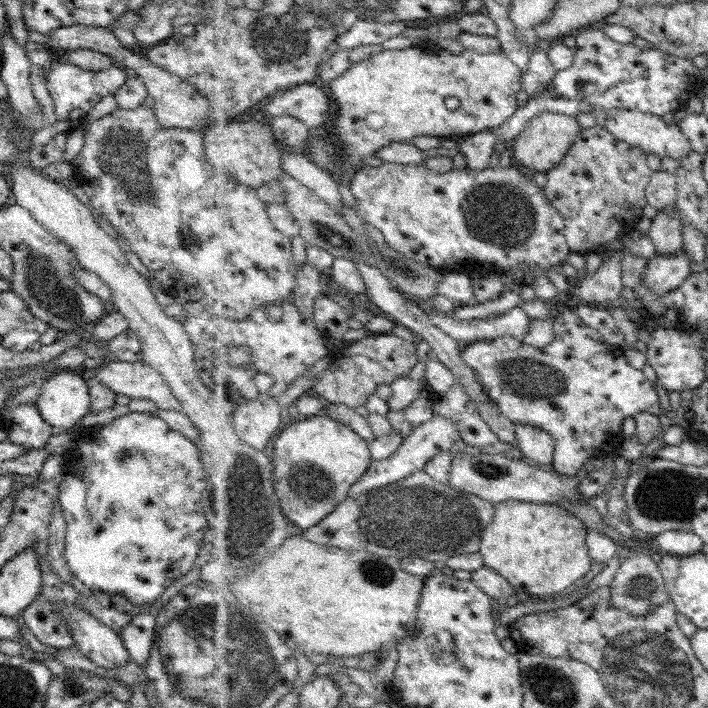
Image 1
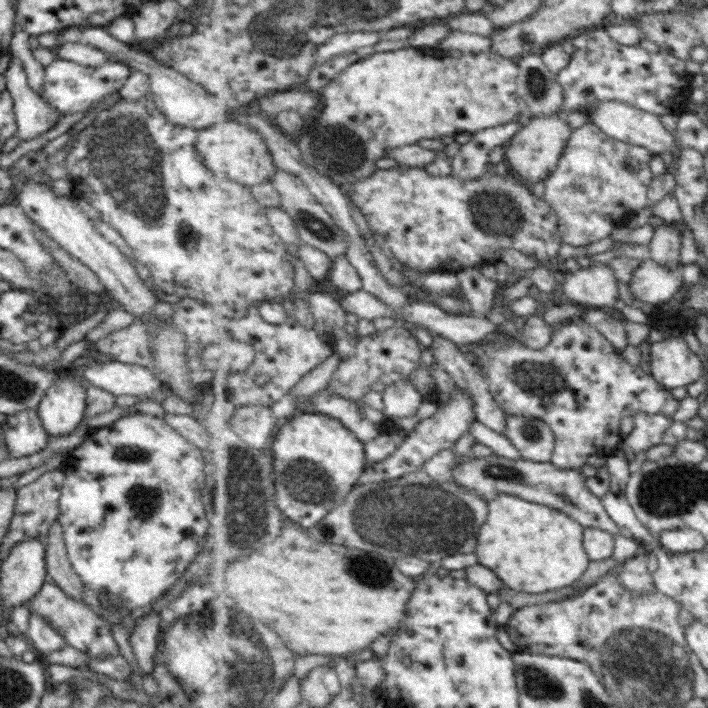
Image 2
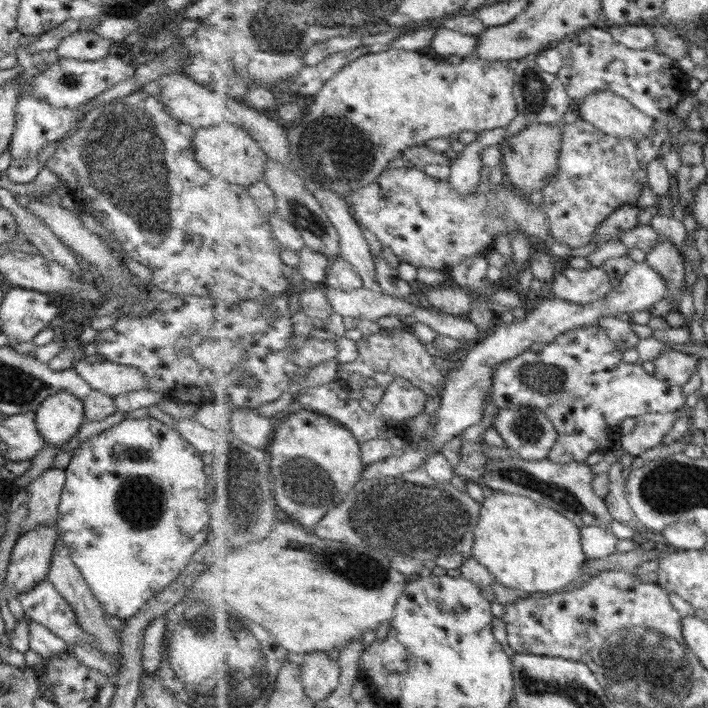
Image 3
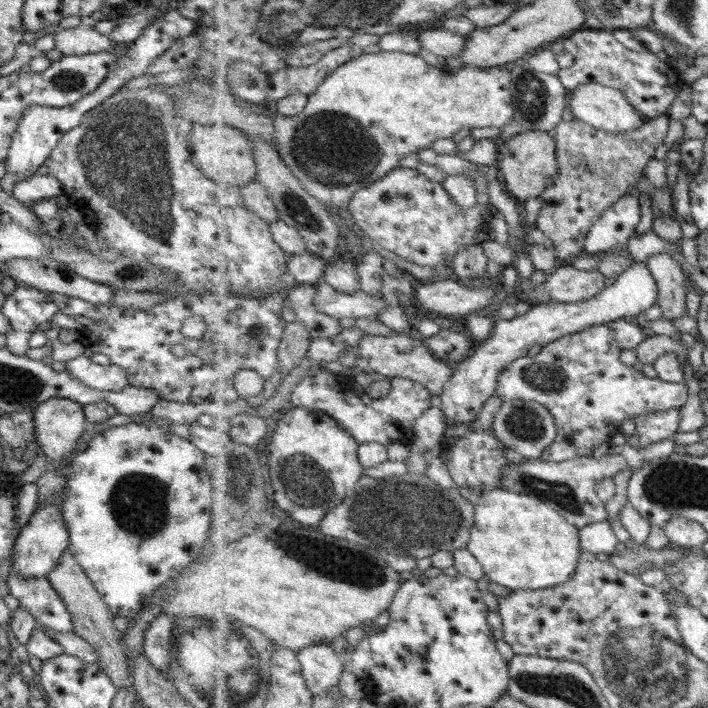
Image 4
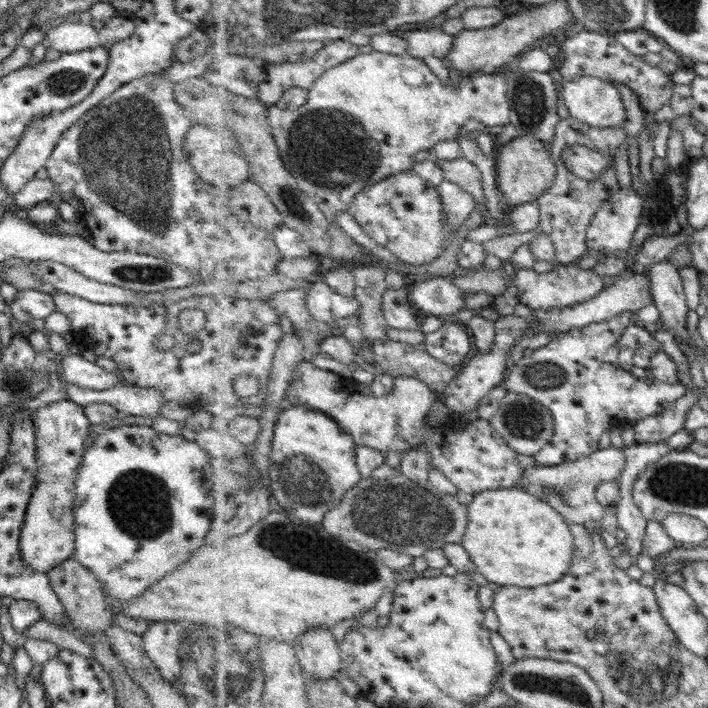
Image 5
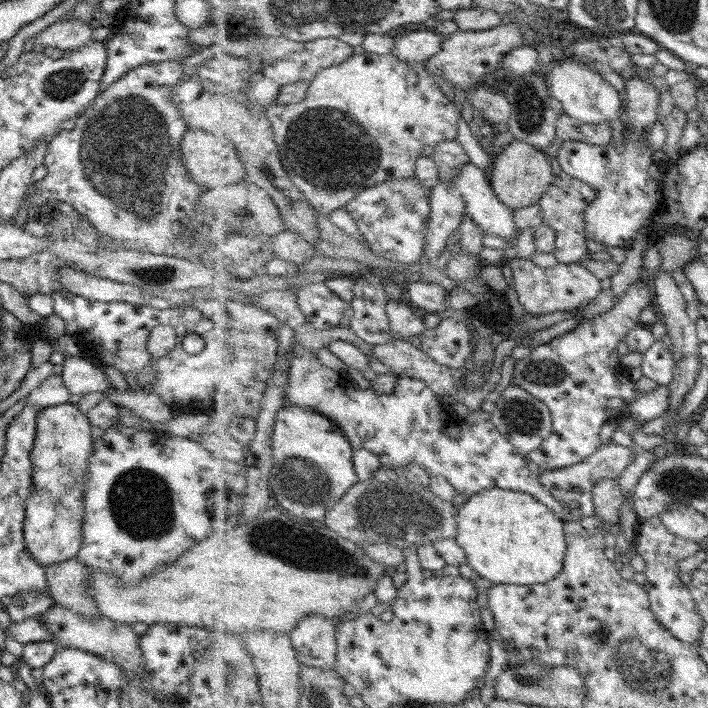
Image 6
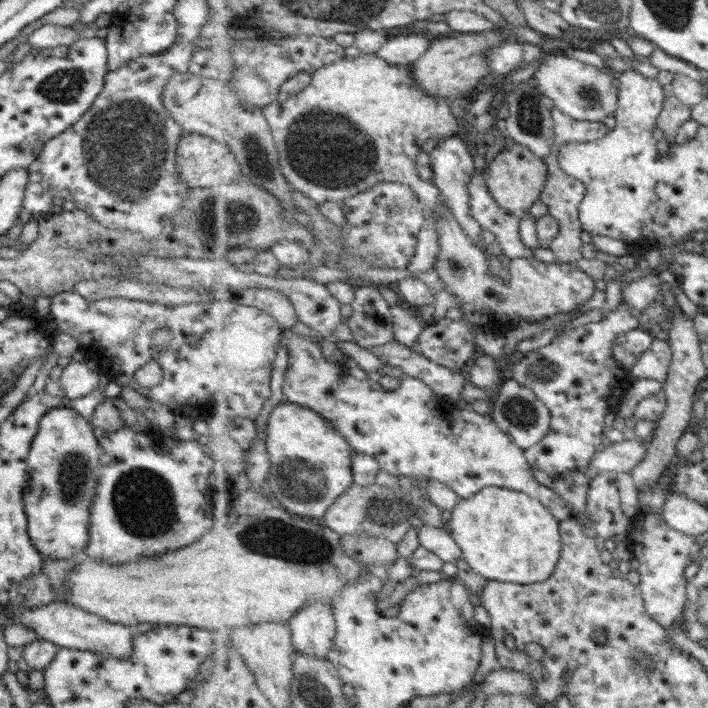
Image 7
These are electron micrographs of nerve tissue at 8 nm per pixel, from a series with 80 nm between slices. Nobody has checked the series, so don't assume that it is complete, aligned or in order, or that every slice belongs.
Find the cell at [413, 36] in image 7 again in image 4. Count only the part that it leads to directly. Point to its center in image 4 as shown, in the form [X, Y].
[441, 42]

